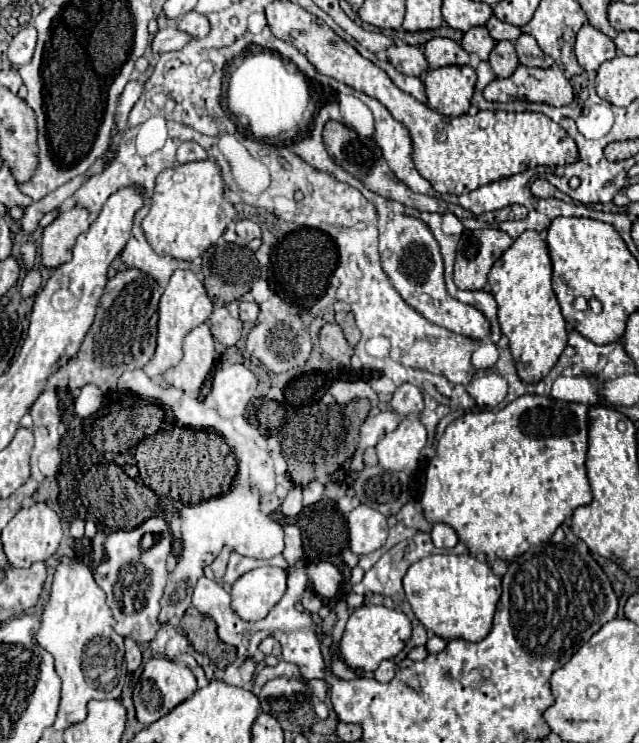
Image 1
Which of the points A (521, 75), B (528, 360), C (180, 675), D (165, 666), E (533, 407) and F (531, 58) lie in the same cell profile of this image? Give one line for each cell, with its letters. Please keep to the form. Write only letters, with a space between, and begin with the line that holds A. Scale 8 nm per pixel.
A
B
C D
E
F

